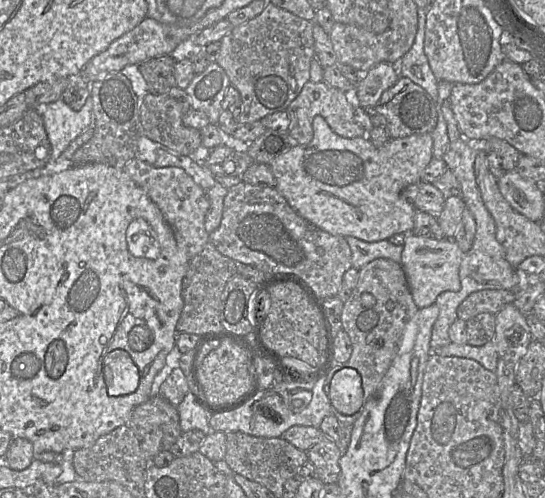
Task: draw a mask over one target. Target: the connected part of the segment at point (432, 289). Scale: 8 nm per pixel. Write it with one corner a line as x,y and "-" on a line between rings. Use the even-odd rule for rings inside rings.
406,234
401,255
401,266
416,306
421,309
435,303
437,296
445,291
460,290
459,267
464,253
453,238
442,240
427,236

